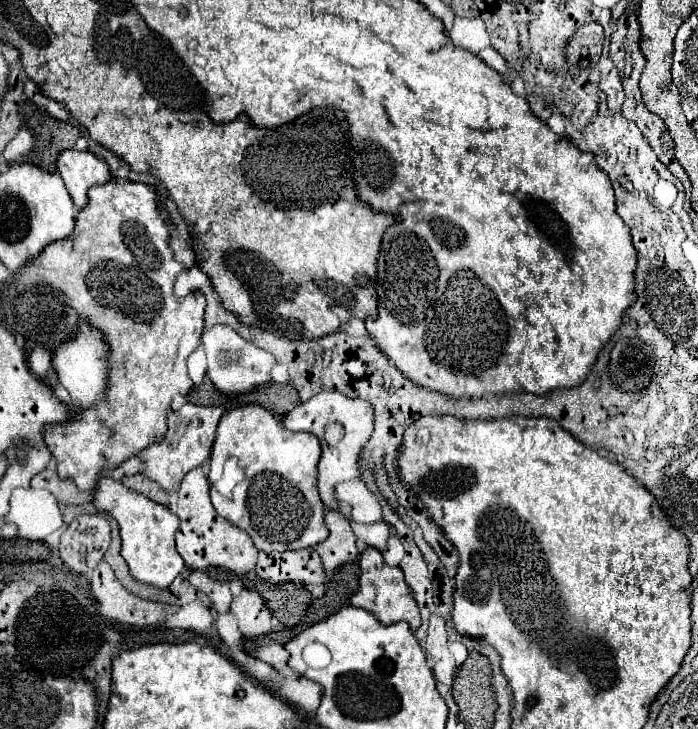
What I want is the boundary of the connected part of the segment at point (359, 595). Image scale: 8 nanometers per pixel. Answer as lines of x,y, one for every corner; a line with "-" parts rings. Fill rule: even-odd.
366,548
360,554
360,588
350,598
350,604
368,610
382,624
406,620
412,630
416,630
420,626
420,612
416,608
416,600
408,588
408,584
404,582
404,572
400,572
398,566
388,566
384,562
382,552
376,548

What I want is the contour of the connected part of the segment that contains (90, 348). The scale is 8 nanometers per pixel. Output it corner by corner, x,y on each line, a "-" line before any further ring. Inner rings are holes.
80,324
80,332
74,340
60,344
56,354
52,356
52,366
58,374
60,384
70,392
70,398
78,408
88,408
88,404
96,404
100,396
104,396
104,388
108,386
108,346
102,344
96,328
88,328
88,324

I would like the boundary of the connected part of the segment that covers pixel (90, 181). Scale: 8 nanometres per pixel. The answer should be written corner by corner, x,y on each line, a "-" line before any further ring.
66,150
56,160
58,174
62,176
74,204
82,208
88,202
88,188
94,184
106,184
110,180
108,164
92,152

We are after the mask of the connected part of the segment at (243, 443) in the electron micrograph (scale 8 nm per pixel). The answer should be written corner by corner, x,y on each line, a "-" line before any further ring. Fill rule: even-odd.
240,406
240,408
232,408
232,410
228,410
222,418
220,418
220,422
218,422
218,428
216,428
216,440
214,440
214,446
212,446
212,462
210,462
210,474
208,474
208,482
210,482
210,498
212,498
212,506
216,508
216,512
222,516
222,518
226,518
228,522
232,522
236,528
240,528
240,530
244,530
244,532
248,532
250,534
250,538
254,540
254,544
256,544
256,548
258,550
264,550
264,552
286,552
286,550
300,550
300,548
312,548
312,546
316,546
316,544
320,544
320,542
324,542
326,538
328,538
328,528
324,526
324,504
322,504
322,500
320,500
320,496
318,496
318,490
316,490
316,464
318,464
318,460
320,460
320,442
318,442
318,438
316,436
312,436
312,434
306,434
306,432
288,432
278,420
276,420
276,416
272,414
272,412
268,412
266,408
260,408
260,406
-
230,456
234,456
234,458
238,458
238,466
244,470
244,474
246,474
246,478
240,482
240,484
236,484
234,486
234,490
232,490
232,496
222,496
216,488
214,488
214,482
216,480
220,480
220,476
222,476
222,466
224,466
224,462
230,458

